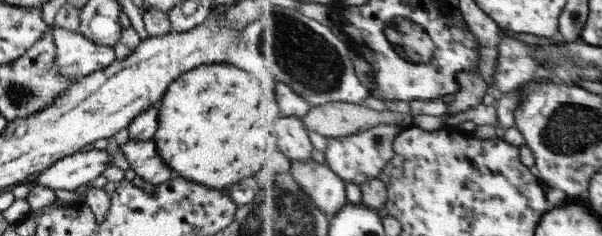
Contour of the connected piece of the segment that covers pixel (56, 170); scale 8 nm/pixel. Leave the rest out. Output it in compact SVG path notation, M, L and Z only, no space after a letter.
M105 150L77 152L57 160L52 166L41 171L36 184L53 191L57 188L73 191L77 186L97 178L111 164L111 156Z

